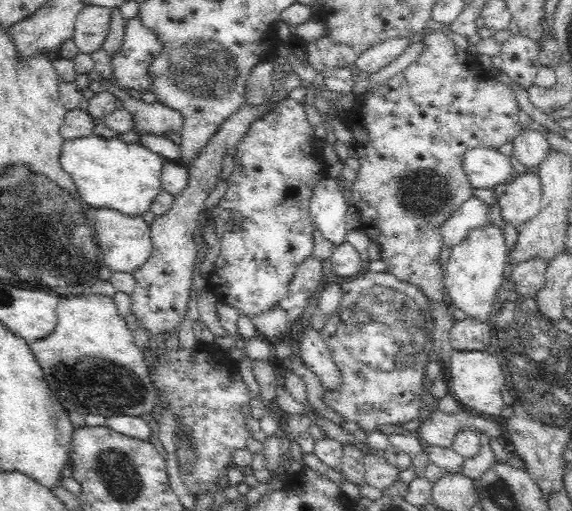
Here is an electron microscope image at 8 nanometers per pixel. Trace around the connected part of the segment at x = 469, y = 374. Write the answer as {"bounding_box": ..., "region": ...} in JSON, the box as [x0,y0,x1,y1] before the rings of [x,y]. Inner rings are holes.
{"bounding_box":[450,351,506,416],"region":[[[455,351],[451,356],[450,377],[453,392],[462,408],[490,416],[502,414],[505,404],[501,390],[504,389],[506,374],[494,355],[483,351]]]}

